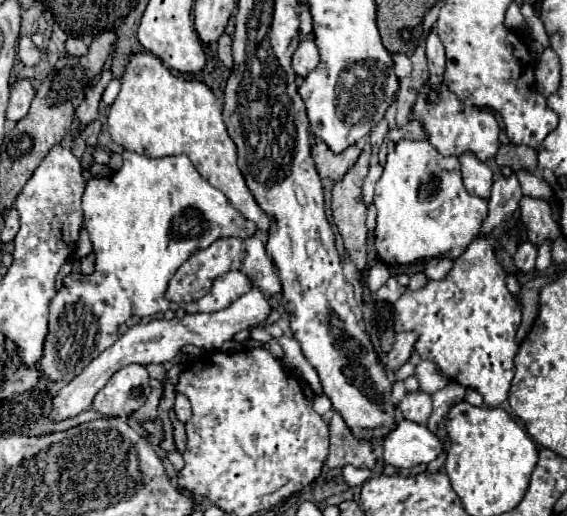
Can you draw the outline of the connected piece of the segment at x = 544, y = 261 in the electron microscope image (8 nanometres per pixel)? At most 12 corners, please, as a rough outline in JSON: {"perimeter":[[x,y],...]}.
{"perimeter":[[550,243],[538,247],[536,271],[550,267]]}

